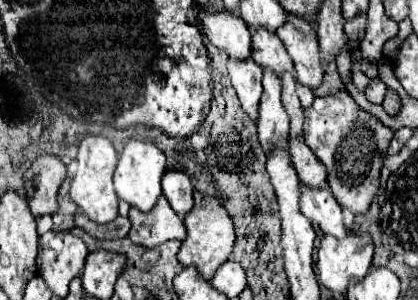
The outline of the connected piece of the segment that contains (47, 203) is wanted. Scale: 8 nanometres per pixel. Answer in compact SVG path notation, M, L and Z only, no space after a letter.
M39 156L31 164L31 168L23 174L23 184L33 216L57 212L57 192L65 176L67 168L57 156Z

